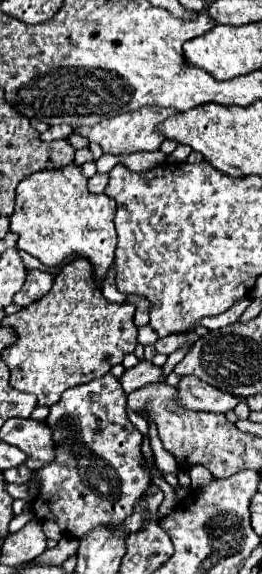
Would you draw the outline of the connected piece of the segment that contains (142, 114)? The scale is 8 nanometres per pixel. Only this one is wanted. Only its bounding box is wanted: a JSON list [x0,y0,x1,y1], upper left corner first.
[74,107,174,155]

